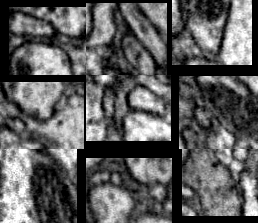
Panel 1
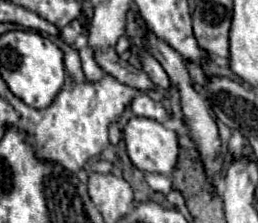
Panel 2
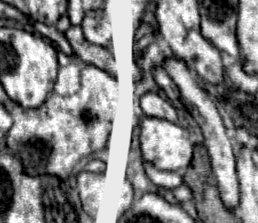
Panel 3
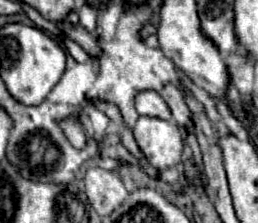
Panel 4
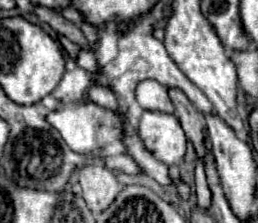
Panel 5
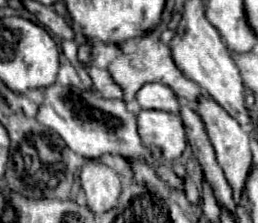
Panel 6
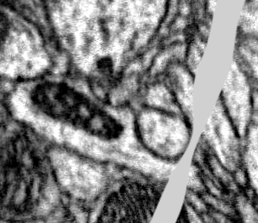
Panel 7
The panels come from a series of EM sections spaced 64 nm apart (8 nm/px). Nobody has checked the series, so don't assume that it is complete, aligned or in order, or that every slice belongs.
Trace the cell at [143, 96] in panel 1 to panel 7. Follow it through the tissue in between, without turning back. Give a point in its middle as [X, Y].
[160, 96]

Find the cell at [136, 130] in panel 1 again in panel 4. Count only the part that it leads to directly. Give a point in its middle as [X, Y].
[161, 141]

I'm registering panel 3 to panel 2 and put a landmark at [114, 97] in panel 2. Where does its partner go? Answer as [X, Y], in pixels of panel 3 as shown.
[108, 94]

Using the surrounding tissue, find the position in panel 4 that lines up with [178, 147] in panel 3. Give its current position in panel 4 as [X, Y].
[168, 145]

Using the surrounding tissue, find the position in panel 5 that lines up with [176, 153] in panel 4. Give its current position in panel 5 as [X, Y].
[177, 154]

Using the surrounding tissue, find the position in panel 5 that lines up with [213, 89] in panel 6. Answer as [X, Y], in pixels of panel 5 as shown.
[212, 88]

